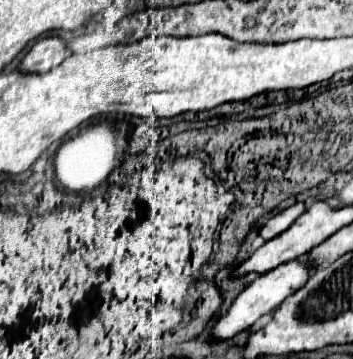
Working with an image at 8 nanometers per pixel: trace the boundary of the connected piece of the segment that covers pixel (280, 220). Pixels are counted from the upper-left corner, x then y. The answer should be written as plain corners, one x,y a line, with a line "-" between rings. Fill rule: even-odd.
294,203
292,207
288,207
288,209
284,209
284,211
280,211
278,215
270,217
270,219
260,227
258,235
260,235
264,241
270,241
270,239
274,239
276,235
284,233
302,213
304,213
304,203

